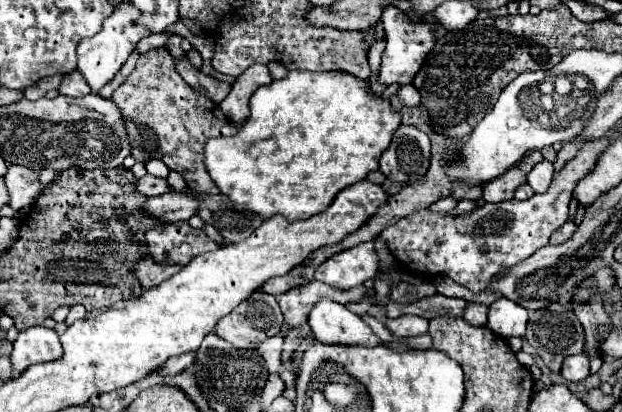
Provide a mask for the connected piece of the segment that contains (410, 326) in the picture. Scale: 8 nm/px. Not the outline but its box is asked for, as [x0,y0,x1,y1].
[385,316,429,338]

